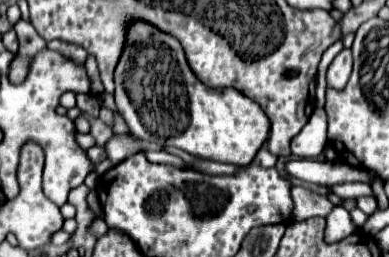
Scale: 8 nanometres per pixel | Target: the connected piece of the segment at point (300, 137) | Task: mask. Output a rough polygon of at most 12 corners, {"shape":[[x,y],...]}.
{"shape":[[342,39],[322,55],[316,106],[292,139],[292,155],[318,157],[326,139],[326,72],[344,48]]}

